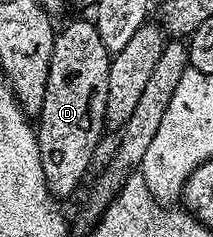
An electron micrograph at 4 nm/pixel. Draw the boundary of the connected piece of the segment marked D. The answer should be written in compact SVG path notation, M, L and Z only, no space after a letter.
M92 20L73 21L56 32L49 63L49 76L45 85L45 97L42 98L42 109L37 116L36 128L38 151L41 153L46 185L56 200L64 201L63 199L71 196L94 162L95 151L105 133L103 127L106 128L107 125L110 64L111 53L101 43L101 35Z

